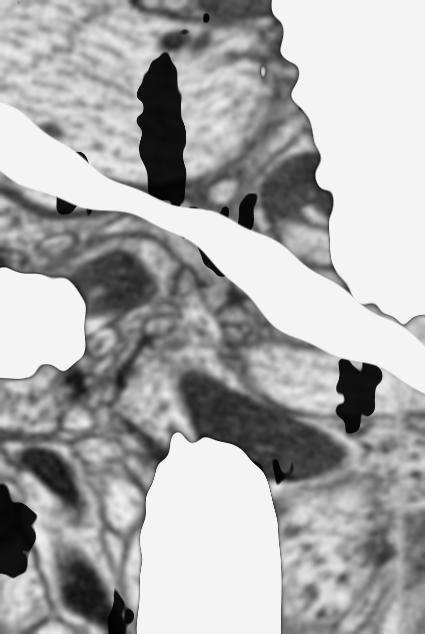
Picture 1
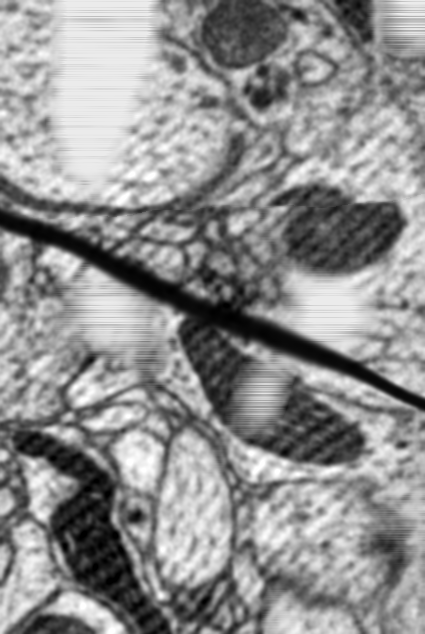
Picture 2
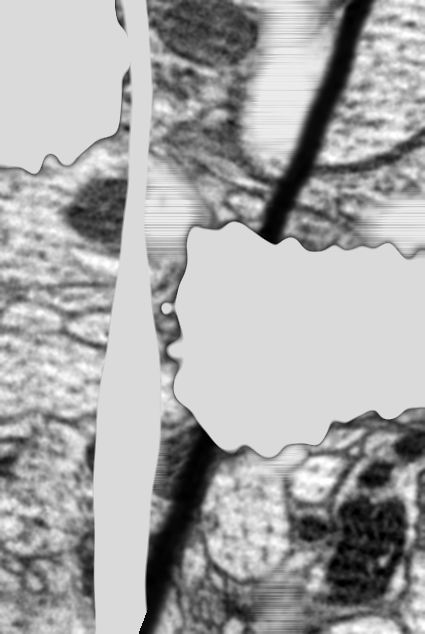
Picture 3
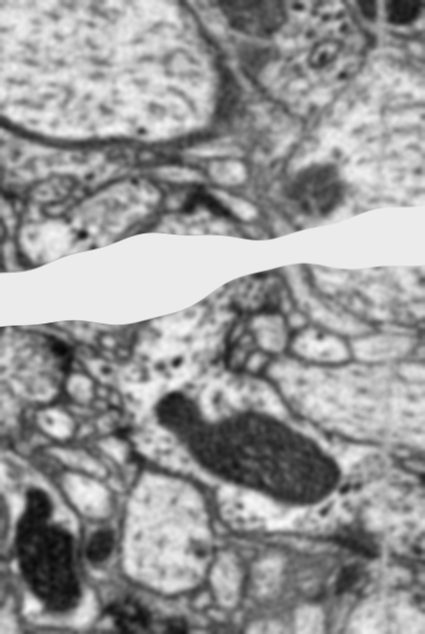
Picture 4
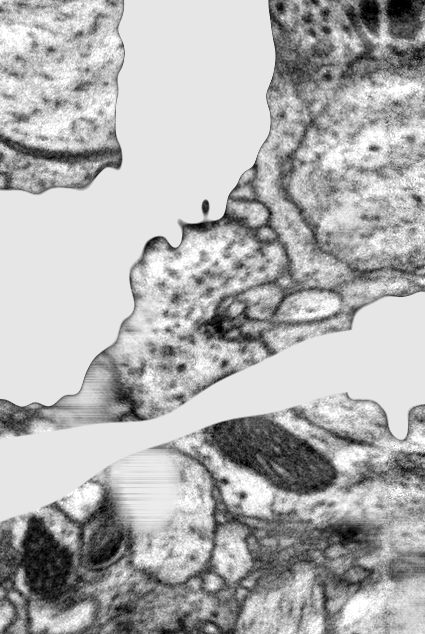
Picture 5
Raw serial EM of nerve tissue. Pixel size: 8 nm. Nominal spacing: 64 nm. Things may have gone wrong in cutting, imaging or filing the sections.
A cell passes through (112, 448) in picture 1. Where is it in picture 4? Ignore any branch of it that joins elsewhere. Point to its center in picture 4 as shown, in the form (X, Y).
(83, 460)

